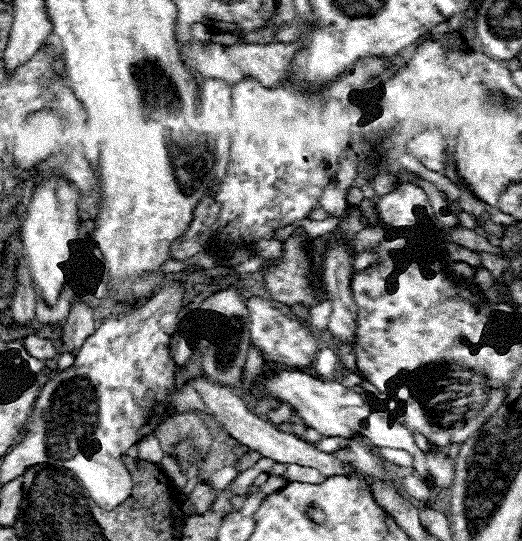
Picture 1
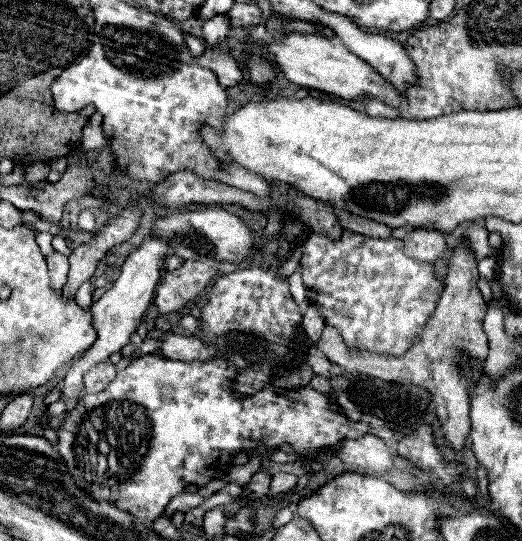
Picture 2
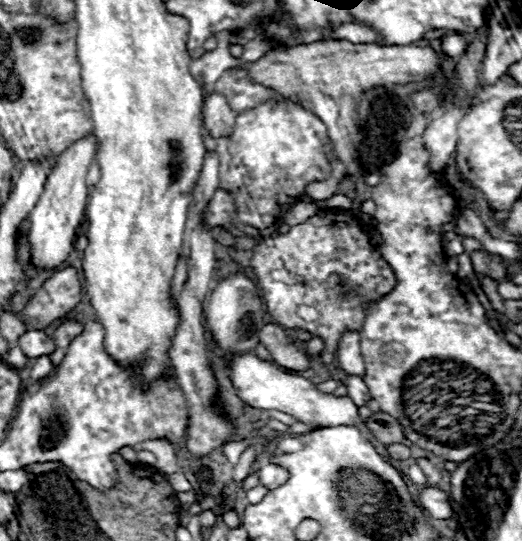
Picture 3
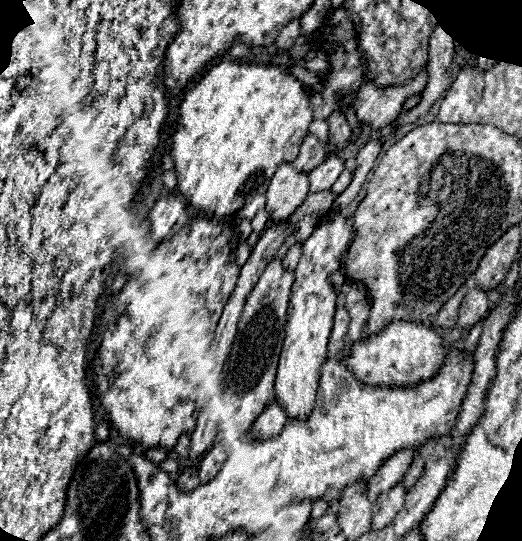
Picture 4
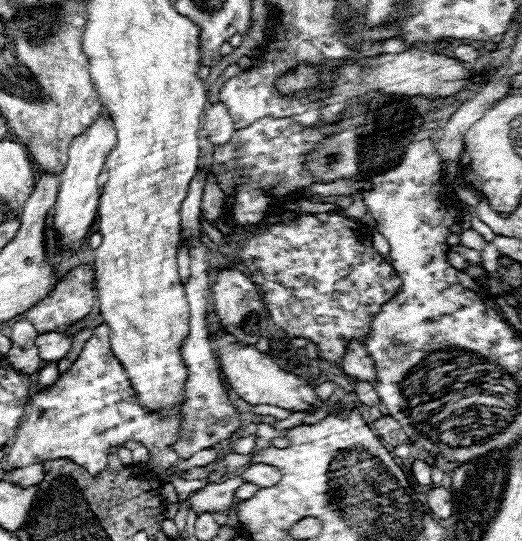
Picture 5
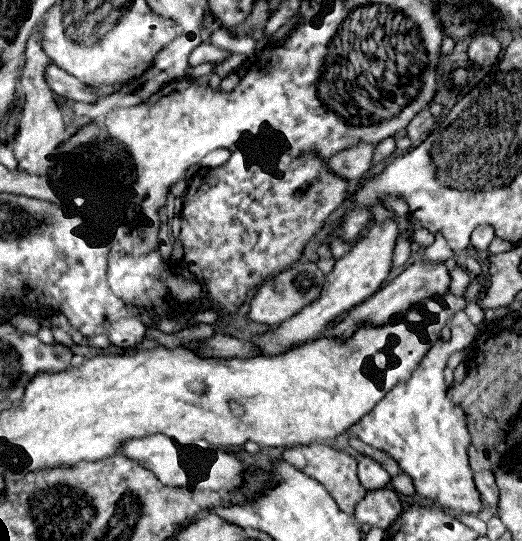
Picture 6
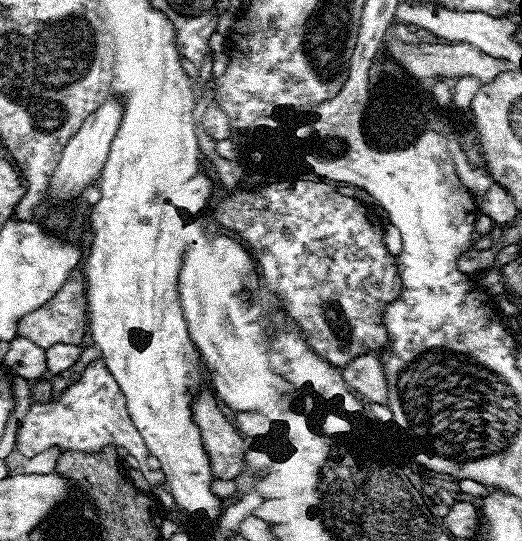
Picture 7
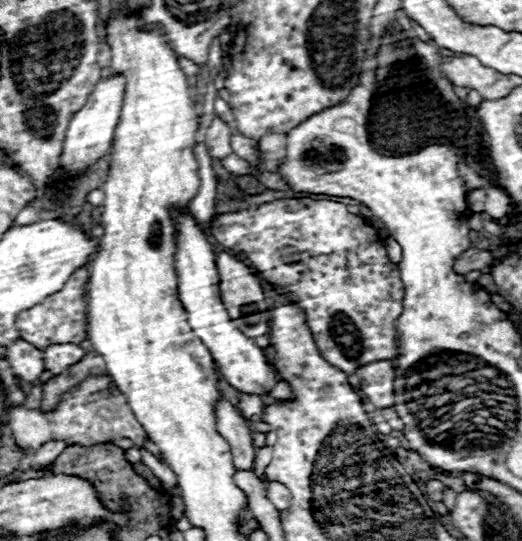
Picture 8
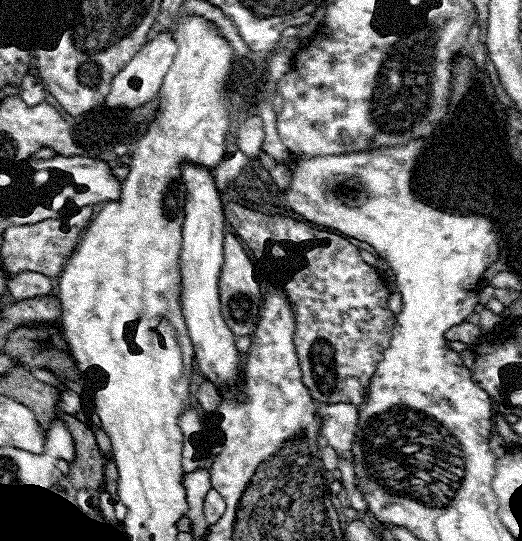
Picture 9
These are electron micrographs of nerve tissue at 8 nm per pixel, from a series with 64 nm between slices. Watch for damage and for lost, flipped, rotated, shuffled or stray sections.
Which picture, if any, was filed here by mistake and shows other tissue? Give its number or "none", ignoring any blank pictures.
4

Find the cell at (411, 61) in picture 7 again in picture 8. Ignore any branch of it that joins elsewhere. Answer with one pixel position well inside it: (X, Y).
(468, 72)

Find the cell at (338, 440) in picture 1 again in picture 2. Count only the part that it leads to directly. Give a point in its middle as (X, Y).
(83, 297)

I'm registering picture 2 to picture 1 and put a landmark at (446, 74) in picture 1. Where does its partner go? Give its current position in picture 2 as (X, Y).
(440, 480)

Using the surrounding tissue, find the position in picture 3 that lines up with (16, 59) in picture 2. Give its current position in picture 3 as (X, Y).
(76, 536)

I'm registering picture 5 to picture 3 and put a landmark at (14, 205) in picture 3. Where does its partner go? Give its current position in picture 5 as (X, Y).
(34, 206)

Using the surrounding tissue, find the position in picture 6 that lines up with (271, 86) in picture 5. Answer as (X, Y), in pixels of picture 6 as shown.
(75, 284)

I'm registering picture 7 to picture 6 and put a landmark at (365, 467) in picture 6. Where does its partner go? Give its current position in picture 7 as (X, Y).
(62, 348)

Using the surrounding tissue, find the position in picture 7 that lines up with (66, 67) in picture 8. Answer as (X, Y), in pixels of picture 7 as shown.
(81, 71)

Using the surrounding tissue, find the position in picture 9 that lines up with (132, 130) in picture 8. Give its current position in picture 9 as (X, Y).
(170, 99)

